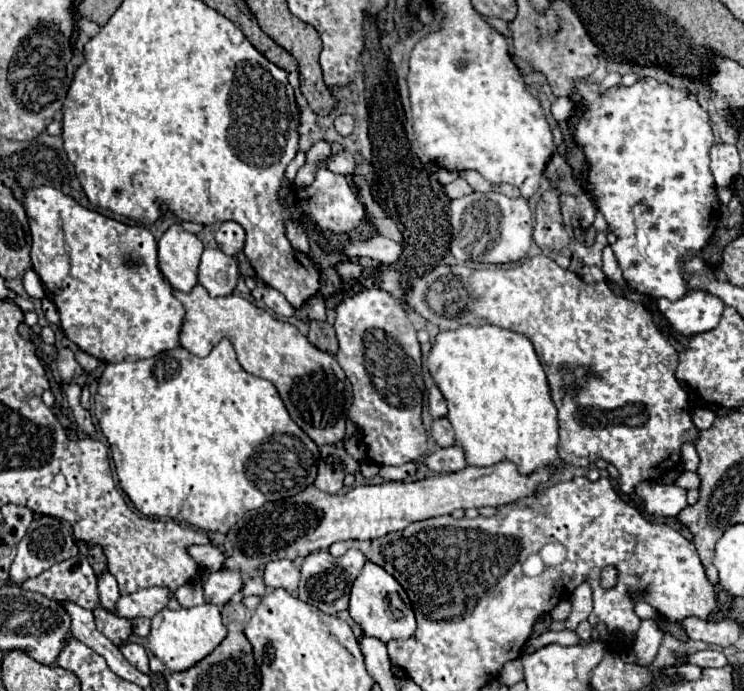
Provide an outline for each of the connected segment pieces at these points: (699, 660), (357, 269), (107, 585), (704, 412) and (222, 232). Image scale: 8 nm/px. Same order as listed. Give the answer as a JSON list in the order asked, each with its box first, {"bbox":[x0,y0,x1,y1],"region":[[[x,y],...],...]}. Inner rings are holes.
[{"bbox":[685,650,727,668],"region":[[[701,650],[693,654],[685,654],[685,662],[701,668],[721,668],[727,664],[727,658],[717,650]]]},{"bbox":[337,262,363,280],"region":[[[343,262],[343,264],[337,264],[337,272],[347,280],[359,280],[363,274],[363,268],[353,262]]]},{"bbox":[99,572,119,614],"region":[[[109,572],[101,574],[101,578],[99,578],[99,600],[101,600],[101,606],[107,612],[115,614],[115,604],[119,600],[119,590],[117,590],[117,580]]]},{"bbox":[691,408,715,430],"region":[[[695,408],[693,414],[691,414],[691,420],[693,420],[693,426],[695,426],[697,430],[705,430],[707,426],[713,424],[715,414],[713,414],[709,408]]]},{"bbox":[215,222,245,256],"region":[[[223,222],[215,234],[215,240],[225,254],[237,256],[245,246],[245,230],[237,222]]]}]

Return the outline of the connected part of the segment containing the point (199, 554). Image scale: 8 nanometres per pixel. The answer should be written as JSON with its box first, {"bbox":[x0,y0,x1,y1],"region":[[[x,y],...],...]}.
{"bbox":[187,544,225,572],"region":[[[195,544],[195,546],[189,546],[187,552],[207,572],[217,572],[223,566],[223,558],[225,558],[223,552],[211,544],[199,544],[199,546]]]}

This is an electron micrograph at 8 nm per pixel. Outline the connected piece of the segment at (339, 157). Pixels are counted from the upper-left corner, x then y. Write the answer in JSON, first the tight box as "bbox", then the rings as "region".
{"bbox":[327,150,355,176],"region":[[[341,150],[341,152],[329,156],[329,160],[327,160],[327,168],[329,168],[331,172],[335,172],[335,174],[343,174],[343,176],[347,176],[347,174],[353,174],[353,170],[355,170],[355,160],[353,160],[351,152]]]}

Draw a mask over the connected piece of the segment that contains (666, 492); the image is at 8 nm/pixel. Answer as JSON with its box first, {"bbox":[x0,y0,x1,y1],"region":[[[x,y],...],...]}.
{"bbox":[635,482,687,516],"region":[[[641,482],[635,486],[635,494],[643,500],[645,510],[657,516],[677,516],[679,510],[687,506],[685,490],[671,484],[657,484],[657,482]]]}

